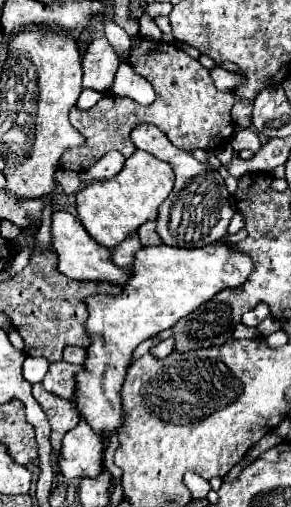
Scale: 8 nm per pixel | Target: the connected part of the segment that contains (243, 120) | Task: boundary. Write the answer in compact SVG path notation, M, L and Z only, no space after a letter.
M238 102L232 108L232 122L234 122L234 130L244 130L250 126L250 112L252 112L252 104L246 102Z

